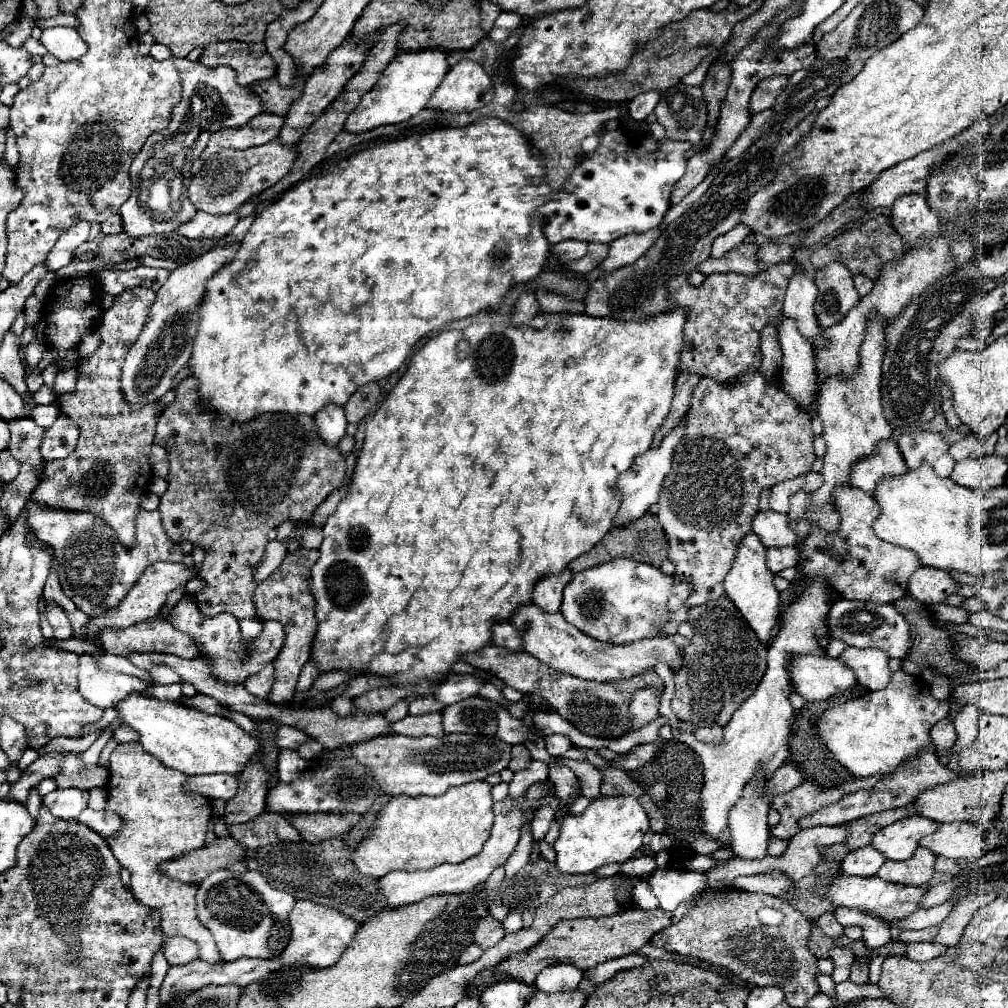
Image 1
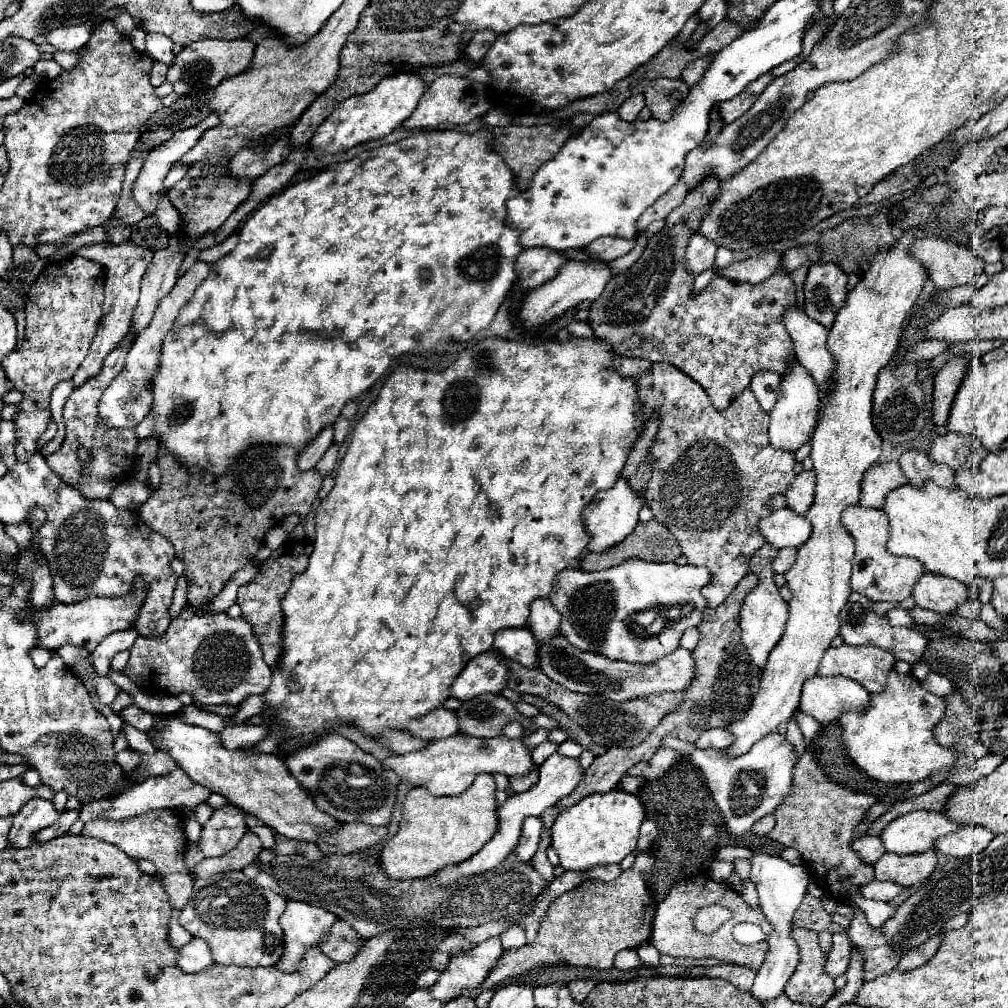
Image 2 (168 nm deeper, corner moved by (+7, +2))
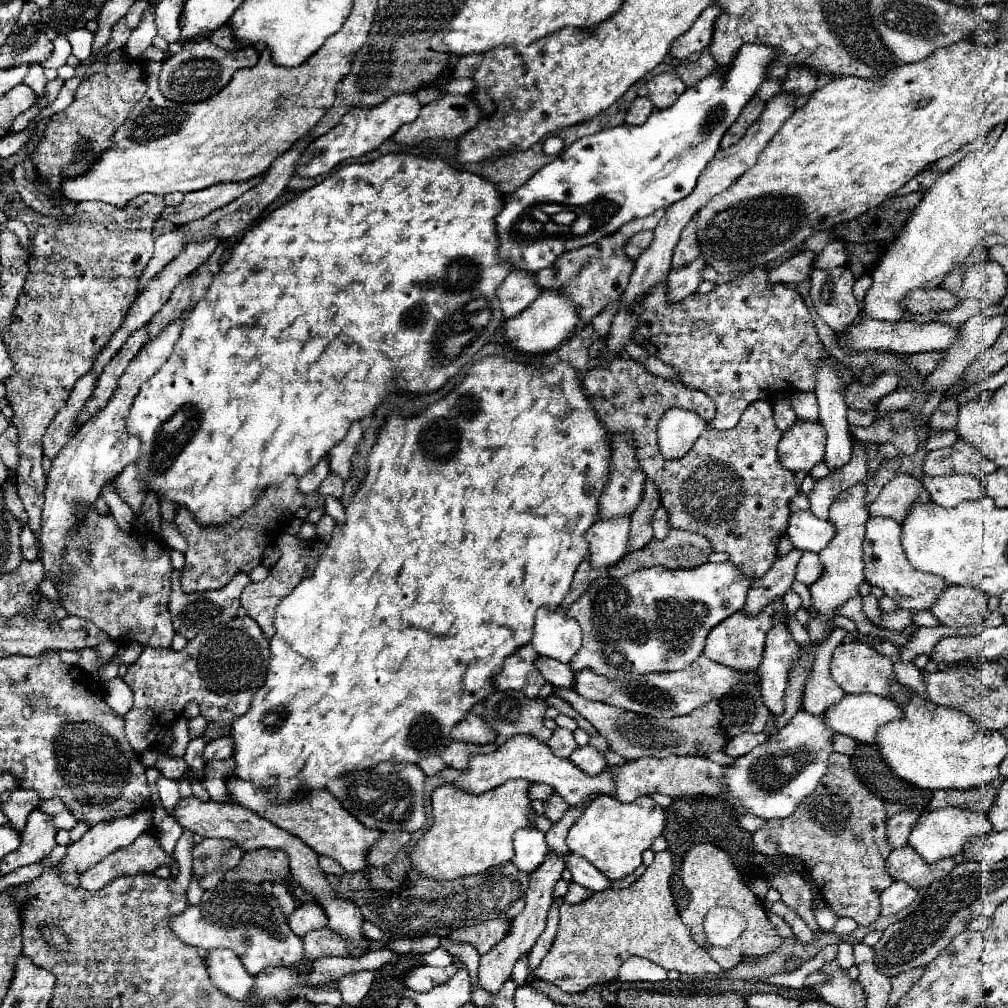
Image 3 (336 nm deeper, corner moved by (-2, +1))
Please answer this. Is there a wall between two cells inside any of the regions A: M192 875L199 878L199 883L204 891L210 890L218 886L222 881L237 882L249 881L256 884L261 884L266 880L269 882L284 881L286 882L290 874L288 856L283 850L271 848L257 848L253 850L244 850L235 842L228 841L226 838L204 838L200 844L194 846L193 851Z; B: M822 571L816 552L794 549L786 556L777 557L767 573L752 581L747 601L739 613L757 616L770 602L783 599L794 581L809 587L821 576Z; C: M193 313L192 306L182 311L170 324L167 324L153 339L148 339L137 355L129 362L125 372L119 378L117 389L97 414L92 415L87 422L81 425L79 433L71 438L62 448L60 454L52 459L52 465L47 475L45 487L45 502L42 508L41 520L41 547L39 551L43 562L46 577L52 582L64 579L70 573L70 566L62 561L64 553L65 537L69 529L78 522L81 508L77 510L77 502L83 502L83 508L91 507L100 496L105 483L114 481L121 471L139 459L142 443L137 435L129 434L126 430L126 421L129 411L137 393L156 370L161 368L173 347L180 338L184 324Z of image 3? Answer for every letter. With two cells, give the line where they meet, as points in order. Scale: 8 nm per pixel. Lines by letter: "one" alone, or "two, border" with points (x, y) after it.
A: two, border (246, 851), (240, 857), (238, 864), (223, 875), (224, 880)
B: two, border (802, 551), (795, 567), (794, 578), (796, 580)
C: one

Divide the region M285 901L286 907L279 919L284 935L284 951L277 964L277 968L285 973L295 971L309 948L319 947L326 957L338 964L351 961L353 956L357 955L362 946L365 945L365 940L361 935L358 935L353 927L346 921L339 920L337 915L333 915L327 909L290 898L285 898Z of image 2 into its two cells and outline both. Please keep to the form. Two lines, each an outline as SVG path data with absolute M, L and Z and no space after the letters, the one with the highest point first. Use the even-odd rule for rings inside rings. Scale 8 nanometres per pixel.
M285 898L286 907L279 919L284 935L284 951L277 968L293 973L309 948L317 948L338 919L327 909Z
M337 919L319 944L320 951L335 964L349 962L360 952L365 940L346 921Z

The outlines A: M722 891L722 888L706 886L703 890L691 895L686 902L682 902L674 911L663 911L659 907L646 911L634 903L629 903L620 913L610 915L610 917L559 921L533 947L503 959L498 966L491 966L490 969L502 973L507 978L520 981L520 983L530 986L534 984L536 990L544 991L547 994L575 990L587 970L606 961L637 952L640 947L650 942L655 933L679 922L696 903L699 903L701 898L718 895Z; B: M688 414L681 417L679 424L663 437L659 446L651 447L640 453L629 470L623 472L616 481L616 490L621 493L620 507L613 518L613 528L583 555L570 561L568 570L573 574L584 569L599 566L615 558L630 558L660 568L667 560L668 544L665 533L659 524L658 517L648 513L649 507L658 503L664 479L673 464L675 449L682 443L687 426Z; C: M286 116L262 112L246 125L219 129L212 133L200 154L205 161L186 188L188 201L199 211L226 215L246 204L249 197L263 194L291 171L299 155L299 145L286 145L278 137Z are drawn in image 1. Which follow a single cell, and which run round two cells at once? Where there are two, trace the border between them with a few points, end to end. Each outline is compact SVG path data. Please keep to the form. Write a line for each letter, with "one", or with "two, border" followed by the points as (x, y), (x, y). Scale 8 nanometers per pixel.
A: two, border (585, 972), (567, 961), (553, 962), (545, 966), (536, 975), (534, 983)
B: two, border (647, 512), (628, 525), (614, 526)
C: two, border (277, 136), (268, 142), (249, 148), (219, 150), (204, 160)

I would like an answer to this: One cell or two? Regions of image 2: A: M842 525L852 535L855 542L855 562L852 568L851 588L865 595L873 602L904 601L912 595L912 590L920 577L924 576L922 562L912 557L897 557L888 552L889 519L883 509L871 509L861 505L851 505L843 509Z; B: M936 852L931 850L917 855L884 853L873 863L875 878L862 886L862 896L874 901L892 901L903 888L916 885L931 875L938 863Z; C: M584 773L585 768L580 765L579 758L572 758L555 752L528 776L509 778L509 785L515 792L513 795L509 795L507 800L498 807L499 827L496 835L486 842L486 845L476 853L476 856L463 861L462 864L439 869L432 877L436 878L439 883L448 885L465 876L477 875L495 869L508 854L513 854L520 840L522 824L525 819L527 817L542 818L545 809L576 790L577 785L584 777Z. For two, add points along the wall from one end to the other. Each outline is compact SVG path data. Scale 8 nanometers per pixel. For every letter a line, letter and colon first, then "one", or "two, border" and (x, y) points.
A: one
B: two, border (875, 878), (892, 880), (903, 887)
C: two, border (538, 769), (538, 777), (535, 783), (523, 792), (515, 792)

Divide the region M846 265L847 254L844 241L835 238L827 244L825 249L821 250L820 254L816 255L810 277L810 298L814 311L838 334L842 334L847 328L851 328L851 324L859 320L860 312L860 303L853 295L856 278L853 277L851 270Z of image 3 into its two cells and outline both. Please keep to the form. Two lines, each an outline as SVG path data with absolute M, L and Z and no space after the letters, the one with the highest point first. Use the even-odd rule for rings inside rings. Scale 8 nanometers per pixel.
M835 238L816 255L812 269L831 270L836 266L845 265L847 265L847 254L844 241Z
M849 267L812 269L810 298L817 315L838 334L859 320L860 303L853 295L856 280Z

